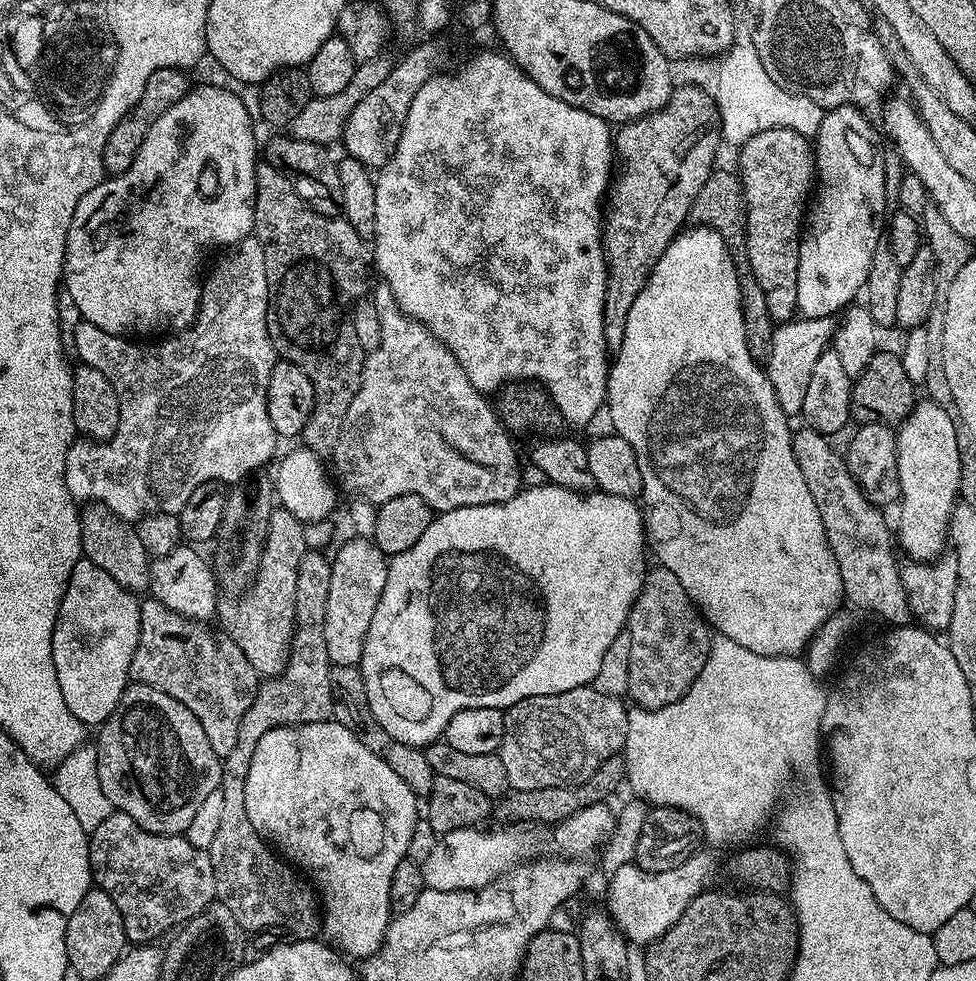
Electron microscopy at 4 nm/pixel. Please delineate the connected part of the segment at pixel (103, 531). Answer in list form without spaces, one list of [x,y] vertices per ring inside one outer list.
[[[96,502],[93,508],[80,512],[80,547],[83,555],[94,566],[102,566],[110,578],[114,578],[133,594],[147,589],[150,584],[150,557],[146,546],[142,546],[142,538],[136,536],[135,527],[127,520],[121,520],[109,508]]]

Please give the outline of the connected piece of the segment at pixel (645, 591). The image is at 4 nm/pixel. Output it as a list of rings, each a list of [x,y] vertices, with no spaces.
[[[659,566],[649,567],[644,577],[644,584],[640,587],[640,593],[636,595],[636,601],[632,604],[632,609],[628,615],[626,631],[630,638],[630,680],[628,682],[627,695],[632,696],[631,703],[642,708],[661,708],[668,706],[670,702],[676,702],[678,698],[682,698],[682,694],[686,694],[686,690],[694,682],[694,678],[698,678],[698,674],[702,674],[702,666],[706,666],[708,661],[708,651],[712,648],[713,637],[708,636],[710,633],[709,625],[700,614],[699,608],[693,604],[692,599],[686,594],[686,590],[682,590],[682,582],[678,582],[678,578],[673,572]]]

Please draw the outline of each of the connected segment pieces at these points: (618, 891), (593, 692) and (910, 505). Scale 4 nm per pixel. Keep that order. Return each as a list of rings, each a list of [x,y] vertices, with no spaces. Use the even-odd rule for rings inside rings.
[[[697,850],[686,862],[665,872],[643,872],[637,864],[623,864],[608,879],[608,905],[606,911],[625,941],[636,946],[651,946],[654,941],[690,906],[694,897],[709,887],[716,872],[716,860],[708,852]]]
[[[585,686],[549,696],[527,696],[522,702],[511,704],[504,717],[504,737],[498,753],[502,766],[506,766],[509,789],[546,790],[546,786],[581,784],[594,775],[598,766],[624,747],[628,725],[628,708],[624,702],[619,696],[602,694],[595,686]]]
[[[931,398],[917,402],[909,416],[898,424],[896,432],[898,479],[900,479],[898,540],[899,543],[901,540],[916,555],[913,557],[920,562],[937,559],[949,543],[948,523],[952,517],[952,507],[958,503],[960,496],[958,454],[960,435],[953,413],[943,403]]]

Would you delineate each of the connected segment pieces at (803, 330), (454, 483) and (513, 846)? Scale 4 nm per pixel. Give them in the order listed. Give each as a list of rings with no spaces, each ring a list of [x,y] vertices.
[[[831,316],[826,318],[793,318],[781,323],[772,333],[772,345],[766,353],[766,371],[770,386],[778,398],[778,406],[788,417],[803,413],[806,402],[806,386],[810,386],[810,373],[818,363],[820,355],[829,351],[832,337],[836,335],[837,321]]]
[[[383,282],[377,283],[376,293],[371,293],[370,298],[382,318],[382,336],[373,352],[365,355],[358,394],[354,394],[354,402],[350,402],[350,410],[346,410],[346,422],[342,422],[342,434],[338,434],[338,446],[334,446],[330,457],[331,463],[336,463],[334,476],[339,487],[343,491],[345,488],[348,492],[356,492],[352,494],[361,500],[369,500],[370,503],[377,506],[386,503],[395,496],[418,494],[437,513],[449,512],[455,508],[465,508],[466,506],[497,504],[498,502],[506,502],[511,496],[515,496],[517,492],[521,491],[522,483],[520,484],[520,464],[516,461],[516,448],[512,445],[513,437],[508,429],[501,424],[495,407],[489,401],[488,404],[484,401],[487,400],[485,393],[479,392],[466,378],[466,374],[458,366],[458,362],[452,357],[450,350],[436,336],[433,336],[430,329],[422,326],[400,309],[390,286],[386,286]]]
[[[496,826],[493,832],[484,832],[483,827],[463,828],[462,830],[450,830],[449,832],[437,835],[434,842],[434,849],[421,864],[425,887],[436,890],[470,890],[486,886],[490,881],[496,879],[506,869],[514,864],[521,863],[533,855],[532,847],[536,844],[535,831],[524,826]]]

